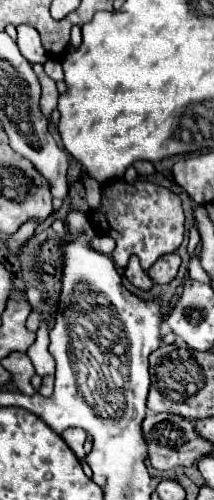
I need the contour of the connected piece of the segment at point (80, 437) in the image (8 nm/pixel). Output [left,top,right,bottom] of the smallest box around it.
[60,428,86,458]

